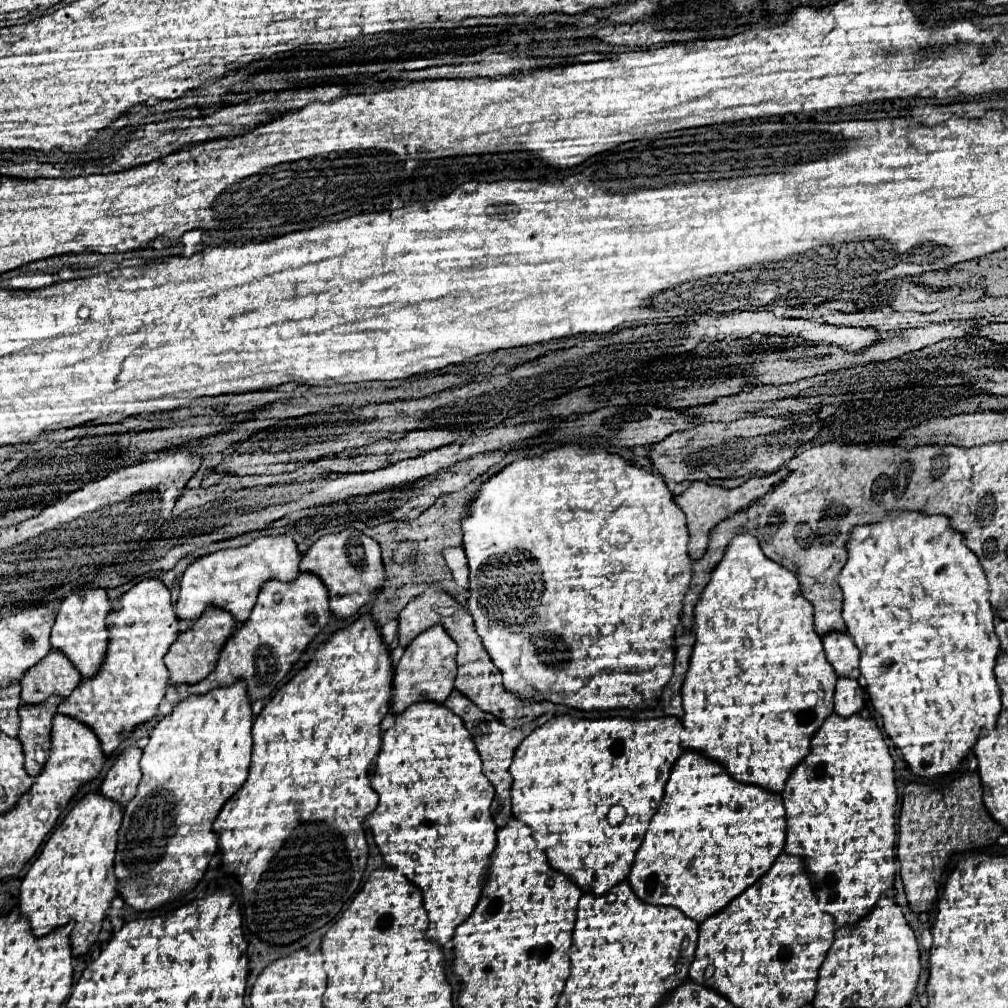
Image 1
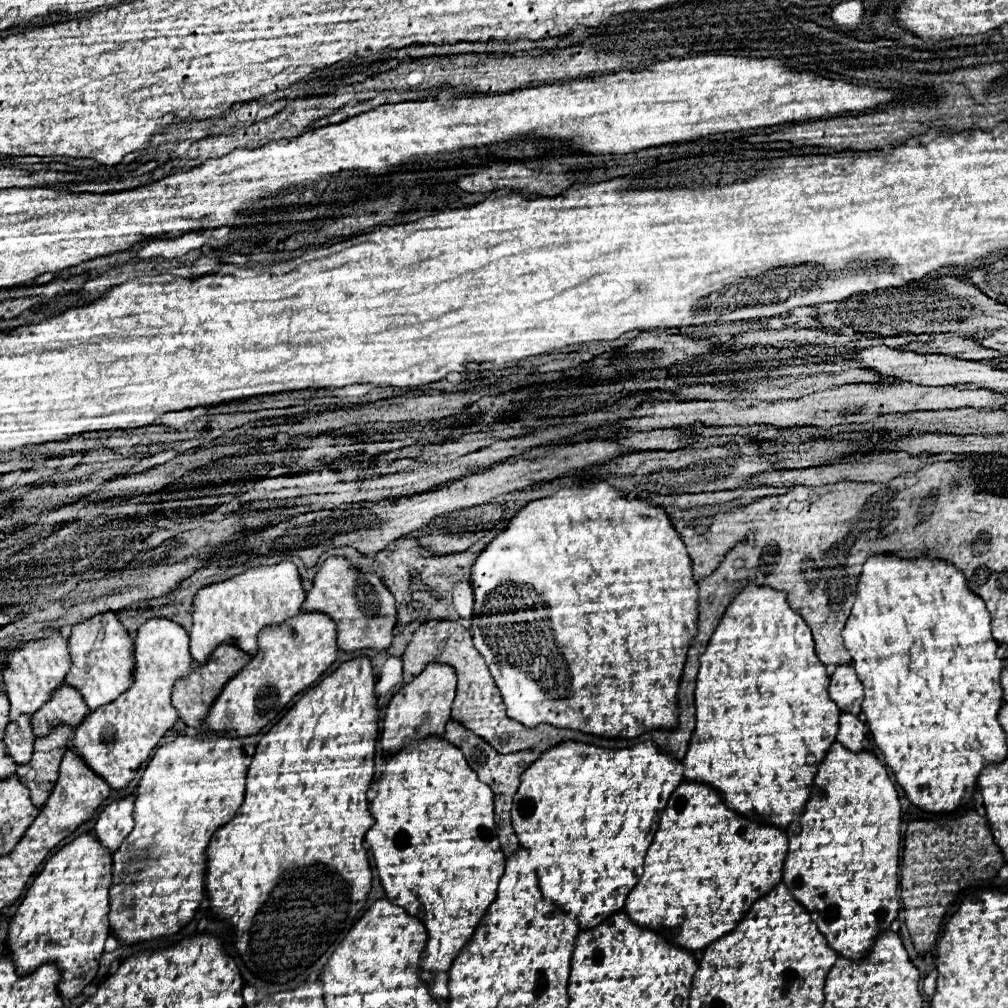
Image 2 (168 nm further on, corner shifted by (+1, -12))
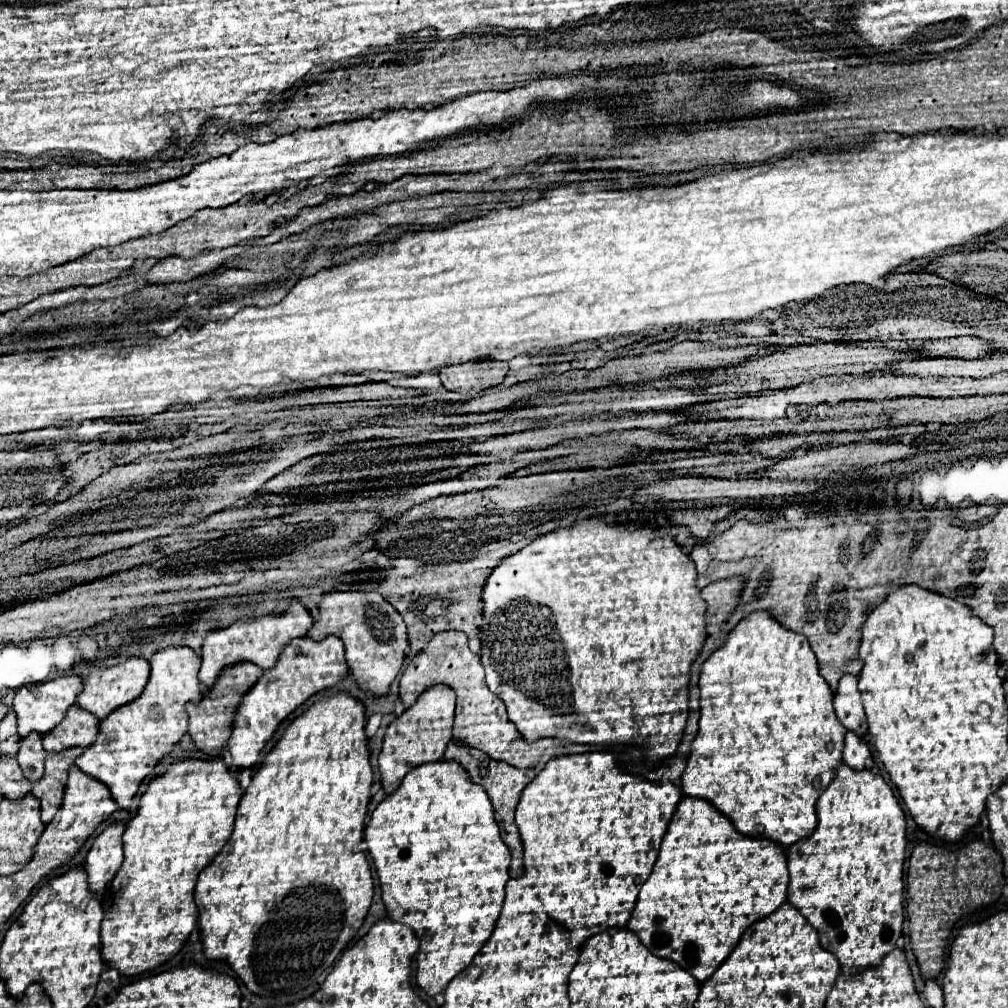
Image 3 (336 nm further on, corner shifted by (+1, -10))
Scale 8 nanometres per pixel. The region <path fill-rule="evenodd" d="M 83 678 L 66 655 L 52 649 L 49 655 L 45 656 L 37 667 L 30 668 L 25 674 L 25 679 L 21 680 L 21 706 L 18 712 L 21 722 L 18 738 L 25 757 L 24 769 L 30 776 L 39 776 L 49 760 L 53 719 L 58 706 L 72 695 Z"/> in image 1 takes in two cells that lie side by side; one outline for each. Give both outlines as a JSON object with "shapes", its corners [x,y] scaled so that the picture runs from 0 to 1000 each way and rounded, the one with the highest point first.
{"shapes":[[[[52,644],[21,675],[21,699],[35,701],[35,698],[46,697],[54,689],[65,693],[77,683],[82,673],[65,650]]],[[[50,690],[46,697],[35,701],[19,700],[19,734],[25,751],[24,763],[30,770],[39,770],[49,754],[53,713],[63,690]]]]}

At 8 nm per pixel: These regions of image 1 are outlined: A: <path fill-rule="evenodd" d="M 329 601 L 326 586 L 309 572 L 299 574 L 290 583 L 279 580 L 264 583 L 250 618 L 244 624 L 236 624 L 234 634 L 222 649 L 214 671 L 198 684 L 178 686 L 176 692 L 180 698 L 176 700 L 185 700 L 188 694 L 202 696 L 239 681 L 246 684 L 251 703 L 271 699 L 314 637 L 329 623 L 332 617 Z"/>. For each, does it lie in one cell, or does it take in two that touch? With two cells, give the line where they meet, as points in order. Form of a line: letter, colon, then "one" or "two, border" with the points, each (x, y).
A: one

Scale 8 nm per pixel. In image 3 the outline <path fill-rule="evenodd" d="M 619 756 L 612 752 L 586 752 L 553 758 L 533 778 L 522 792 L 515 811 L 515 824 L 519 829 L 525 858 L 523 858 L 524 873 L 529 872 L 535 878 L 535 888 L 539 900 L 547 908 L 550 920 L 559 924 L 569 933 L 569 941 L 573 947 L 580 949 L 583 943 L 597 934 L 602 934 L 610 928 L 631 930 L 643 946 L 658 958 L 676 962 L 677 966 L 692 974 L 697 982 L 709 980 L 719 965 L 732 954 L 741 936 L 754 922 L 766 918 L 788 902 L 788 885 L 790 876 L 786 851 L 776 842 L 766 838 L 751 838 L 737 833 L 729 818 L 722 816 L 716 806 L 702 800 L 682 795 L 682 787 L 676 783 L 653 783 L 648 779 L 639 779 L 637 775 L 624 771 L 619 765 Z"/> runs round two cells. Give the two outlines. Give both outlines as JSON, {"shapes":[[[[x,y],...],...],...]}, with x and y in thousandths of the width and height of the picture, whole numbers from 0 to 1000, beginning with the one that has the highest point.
{"shapes":[[[[581,746],[580,748],[570,748],[549,752],[543,759],[529,772],[518,786],[514,800],[511,805],[511,817],[515,822],[521,851],[519,851],[520,866],[525,865],[531,871],[531,881],[535,887],[535,893],[543,901],[546,913],[555,917],[564,926],[564,934],[568,939],[575,941],[578,936],[592,927],[597,927],[605,921],[621,922],[626,907],[631,899],[632,890],[641,872],[644,872],[648,864],[650,854],[653,851],[656,834],[660,830],[666,813],[668,813],[670,803],[676,795],[677,781],[671,777],[648,777],[643,773],[634,773],[632,769],[619,765],[614,759],[614,750],[607,746]]],[[[678,790],[656,834],[648,864],[634,884],[621,922],[629,925],[649,948],[671,954],[691,974],[700,974],[726,946],[741,921],[782,895],[783,875],[781,849],[776,839],[760,831],[731,826],[710,800],[696,792]]]]}

